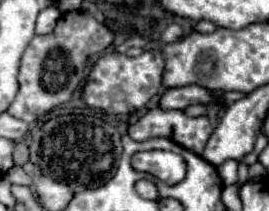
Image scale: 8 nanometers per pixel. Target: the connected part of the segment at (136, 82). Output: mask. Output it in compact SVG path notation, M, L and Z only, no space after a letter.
M146 50L136 58L108 52L94 62L82 88L82 100L92 108L106 110L108 114L132 114L162 92L162 72L164 54L160 50Z

